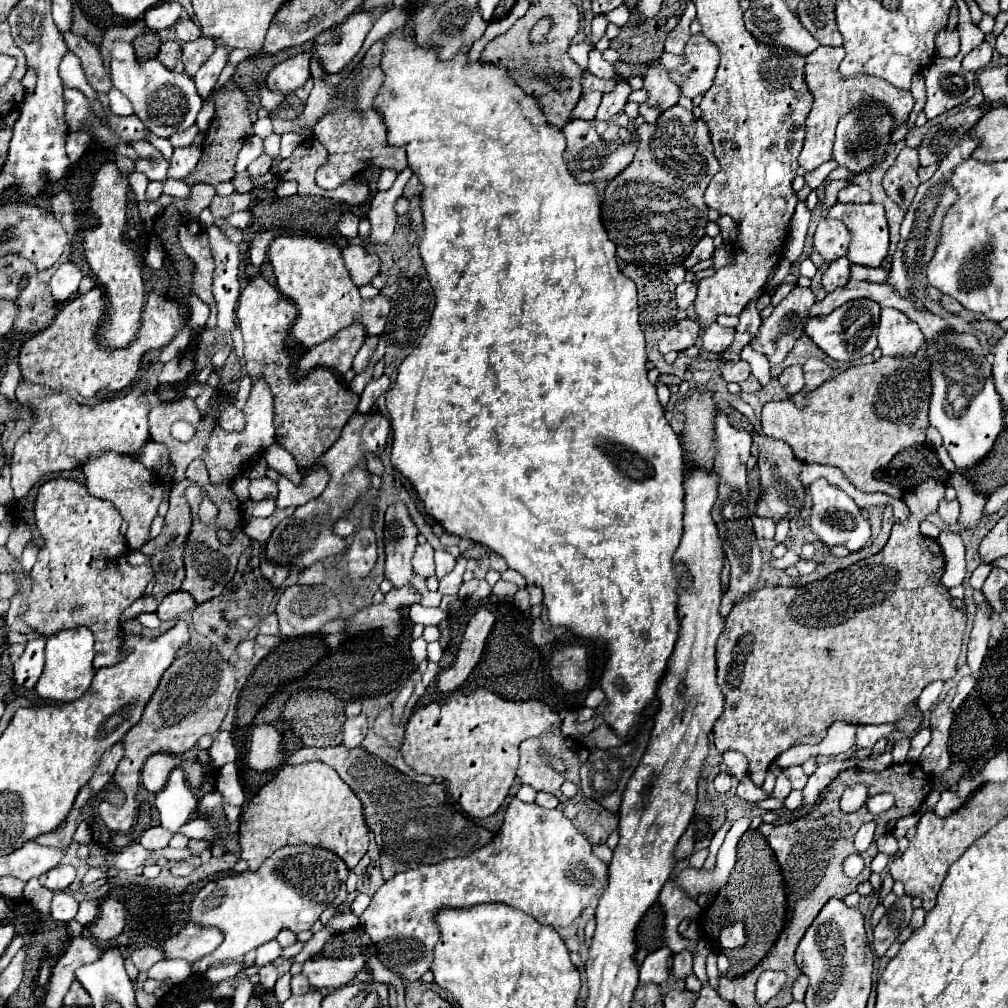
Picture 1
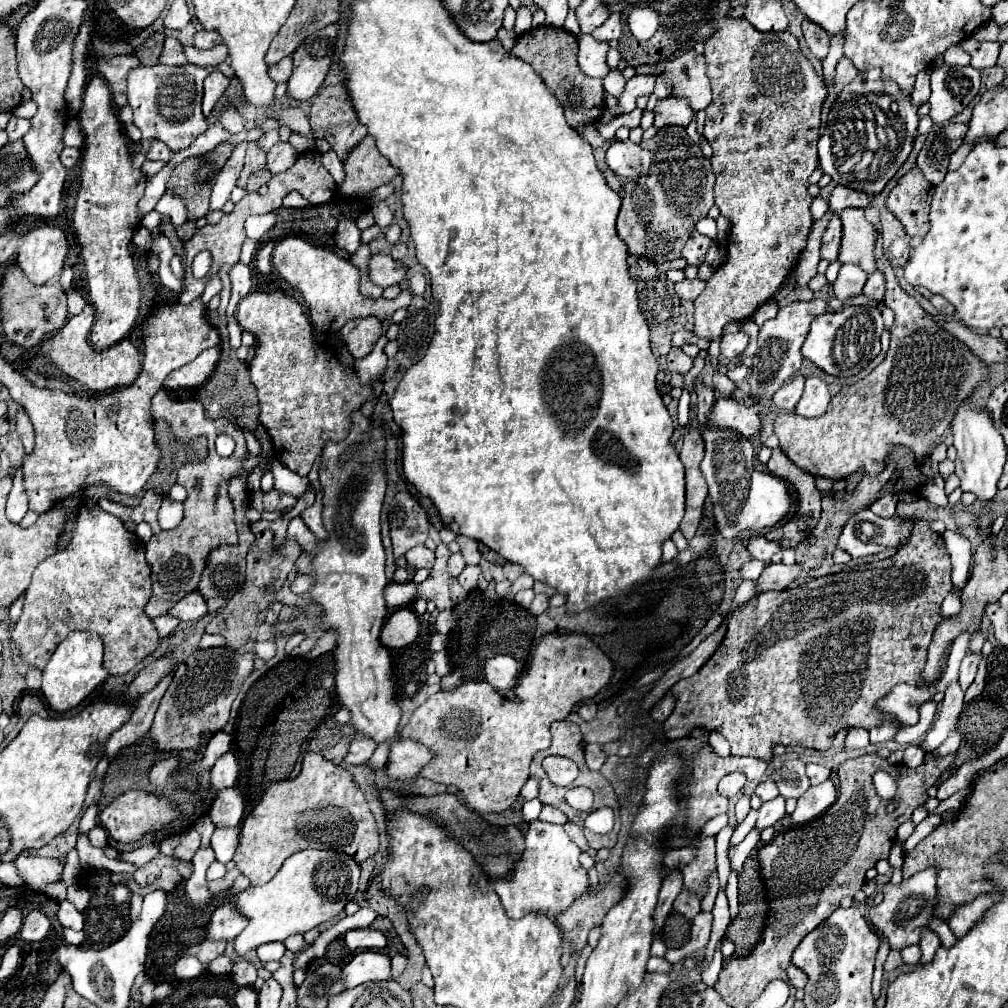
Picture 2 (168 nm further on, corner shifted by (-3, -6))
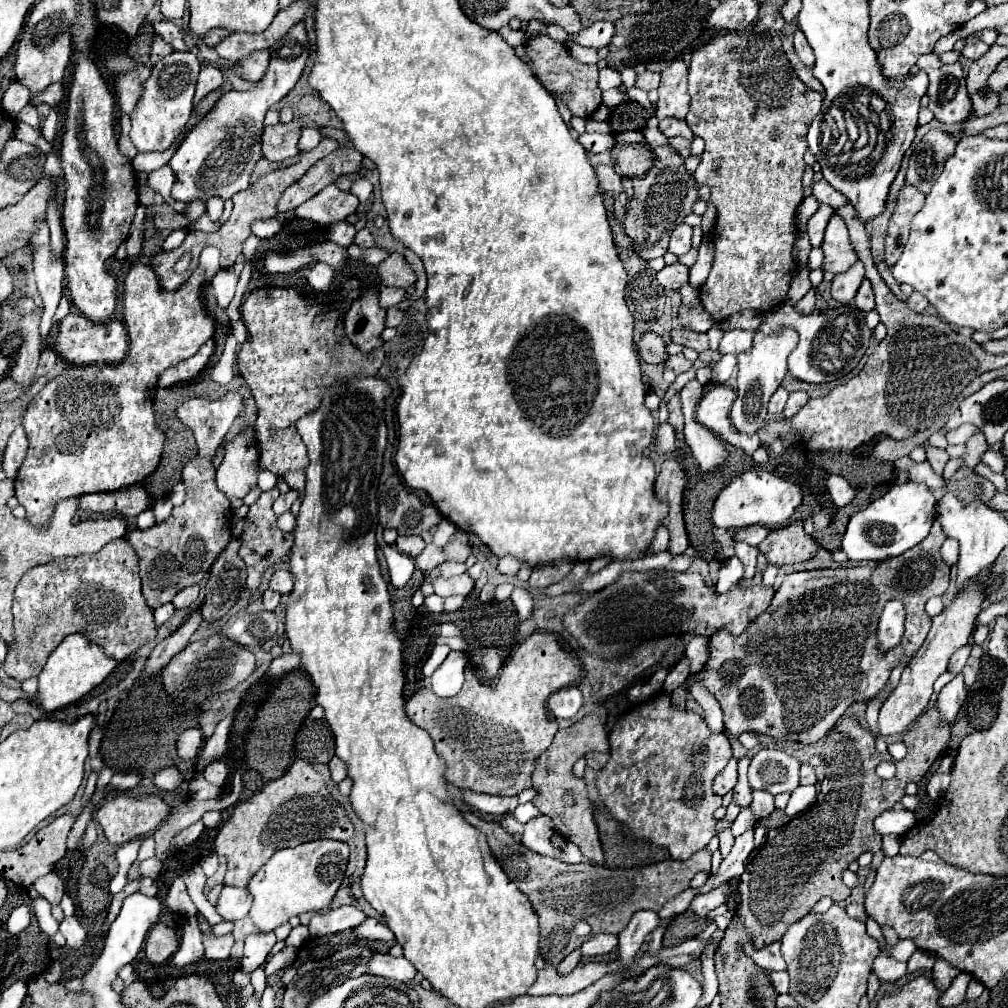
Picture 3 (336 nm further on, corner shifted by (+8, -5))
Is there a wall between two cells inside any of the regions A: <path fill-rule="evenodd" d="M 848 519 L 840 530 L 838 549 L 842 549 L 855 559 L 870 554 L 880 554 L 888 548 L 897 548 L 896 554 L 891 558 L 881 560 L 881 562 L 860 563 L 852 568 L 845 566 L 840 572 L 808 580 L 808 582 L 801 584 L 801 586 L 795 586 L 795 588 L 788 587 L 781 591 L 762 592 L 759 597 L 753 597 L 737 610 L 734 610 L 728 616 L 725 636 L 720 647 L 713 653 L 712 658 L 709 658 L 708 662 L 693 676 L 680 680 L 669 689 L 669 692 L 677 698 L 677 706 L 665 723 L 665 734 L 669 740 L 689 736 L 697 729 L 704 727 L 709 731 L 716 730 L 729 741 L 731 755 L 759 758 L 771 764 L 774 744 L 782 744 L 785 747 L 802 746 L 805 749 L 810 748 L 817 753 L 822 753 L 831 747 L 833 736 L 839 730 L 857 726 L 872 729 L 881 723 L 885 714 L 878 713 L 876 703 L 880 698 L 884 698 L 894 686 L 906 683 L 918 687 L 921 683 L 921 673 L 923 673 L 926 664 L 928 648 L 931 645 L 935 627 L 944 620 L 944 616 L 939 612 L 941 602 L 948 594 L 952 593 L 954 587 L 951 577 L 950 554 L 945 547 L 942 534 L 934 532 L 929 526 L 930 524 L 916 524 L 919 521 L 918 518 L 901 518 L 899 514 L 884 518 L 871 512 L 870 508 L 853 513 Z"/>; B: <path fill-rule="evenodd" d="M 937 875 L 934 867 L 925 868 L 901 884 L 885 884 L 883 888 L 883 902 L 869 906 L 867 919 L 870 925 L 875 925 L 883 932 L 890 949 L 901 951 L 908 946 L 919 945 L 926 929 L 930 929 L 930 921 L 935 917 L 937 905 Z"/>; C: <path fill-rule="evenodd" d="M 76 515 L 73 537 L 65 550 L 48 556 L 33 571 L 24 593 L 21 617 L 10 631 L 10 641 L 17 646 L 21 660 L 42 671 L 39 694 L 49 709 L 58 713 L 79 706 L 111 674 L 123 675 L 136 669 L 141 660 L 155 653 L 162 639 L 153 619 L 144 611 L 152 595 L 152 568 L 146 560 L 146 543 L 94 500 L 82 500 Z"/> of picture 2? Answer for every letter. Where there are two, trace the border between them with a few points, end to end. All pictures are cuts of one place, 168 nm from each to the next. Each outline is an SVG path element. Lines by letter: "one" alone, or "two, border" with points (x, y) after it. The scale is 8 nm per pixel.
A: two, border (916, 524), (906, 542), (898, 549)
B: one
C: two, border (42, 670), (55, 648), (72, 631), (86, 630), (101, 639), (103, 664), (110, 674)

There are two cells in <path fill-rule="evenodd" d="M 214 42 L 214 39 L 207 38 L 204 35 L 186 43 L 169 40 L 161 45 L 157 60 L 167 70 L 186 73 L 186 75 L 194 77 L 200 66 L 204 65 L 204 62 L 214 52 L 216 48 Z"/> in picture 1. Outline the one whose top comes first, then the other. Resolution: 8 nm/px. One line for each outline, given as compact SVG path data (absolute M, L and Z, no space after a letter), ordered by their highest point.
M203 35L196 40L181 43L183 73L194 77L196 72L200 69L200 66L204 65L204 62L206 62L214 52L214 49L216 48L214 42L214 39L207 38Z
M169 40L161 45L160 51L158 51L157 54L157 60L159 60L167 70L183 73L181 55L181 43L179 43L179 41Z

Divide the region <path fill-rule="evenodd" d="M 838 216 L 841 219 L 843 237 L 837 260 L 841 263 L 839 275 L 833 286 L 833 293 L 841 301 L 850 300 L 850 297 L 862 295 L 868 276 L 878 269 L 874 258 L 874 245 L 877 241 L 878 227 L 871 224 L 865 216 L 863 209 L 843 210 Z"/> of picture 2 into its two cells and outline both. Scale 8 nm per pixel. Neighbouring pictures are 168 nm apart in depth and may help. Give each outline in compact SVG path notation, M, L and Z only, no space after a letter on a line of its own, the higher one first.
M863 209L843 210L838 216L842 223L843 237L837 260L841 264L856 264L871 275L878 269L874 245L879 228L867 220Z
M842 264L833 286L833 293L841 301L850 300L850 297L862 295L868 276L862 268L856 264Z

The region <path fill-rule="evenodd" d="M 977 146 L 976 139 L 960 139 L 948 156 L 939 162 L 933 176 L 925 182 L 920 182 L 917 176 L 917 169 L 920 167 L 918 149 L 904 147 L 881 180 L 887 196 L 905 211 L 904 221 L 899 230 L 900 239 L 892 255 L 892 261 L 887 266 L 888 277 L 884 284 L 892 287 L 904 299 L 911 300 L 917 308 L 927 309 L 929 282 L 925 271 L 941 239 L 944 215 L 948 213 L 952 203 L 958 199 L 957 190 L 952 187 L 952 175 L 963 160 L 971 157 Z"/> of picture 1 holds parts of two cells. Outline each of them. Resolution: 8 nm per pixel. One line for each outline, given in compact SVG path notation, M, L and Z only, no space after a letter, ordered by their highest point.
M960 139L948 156L939 162L938 169L933 176L920 183L908 211L905 211L904 221L902 221L899 230L900 239L896 251L892 255L892 261L887 266L888 277L884 284L892 287L904 299L911 300L917 308L927 309L929 282L925 271L927 271L928 263L932 260L941 239L944 215L948 213L952 203L958 199L957 190L952 187L952 175L963 160L971 157L977 146L976 139Z
M904 147L881 180L887 196L903 211L908 211L920 187L921 182L917 176L919 167L918 149Z

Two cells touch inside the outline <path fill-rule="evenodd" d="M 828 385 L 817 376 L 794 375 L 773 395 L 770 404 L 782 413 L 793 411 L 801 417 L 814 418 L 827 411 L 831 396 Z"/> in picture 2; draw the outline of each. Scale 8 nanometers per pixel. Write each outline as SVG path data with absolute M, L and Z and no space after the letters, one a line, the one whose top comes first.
M794 375L794 377L785 381L779 391L773 395L770 404L779 408L782 413L792 413L795 411L795 406L797 406L797 402L802 396L805 381L804 376Z
M808 376L794 412L807 418L822 416L832 398L829 393L828 385L822 378Z

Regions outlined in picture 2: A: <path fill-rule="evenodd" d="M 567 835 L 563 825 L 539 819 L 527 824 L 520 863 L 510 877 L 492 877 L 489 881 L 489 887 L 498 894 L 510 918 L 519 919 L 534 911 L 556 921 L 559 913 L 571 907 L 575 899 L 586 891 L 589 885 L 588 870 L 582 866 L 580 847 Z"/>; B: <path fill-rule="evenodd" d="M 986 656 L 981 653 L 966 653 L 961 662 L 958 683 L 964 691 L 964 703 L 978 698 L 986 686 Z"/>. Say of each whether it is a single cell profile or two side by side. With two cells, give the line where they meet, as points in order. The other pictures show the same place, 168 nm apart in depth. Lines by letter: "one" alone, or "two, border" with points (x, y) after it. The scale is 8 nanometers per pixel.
A: one
B: two, border (982, 655), (978, 661), (976, 673), (965, 691)

